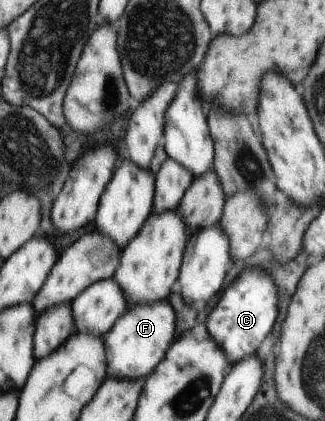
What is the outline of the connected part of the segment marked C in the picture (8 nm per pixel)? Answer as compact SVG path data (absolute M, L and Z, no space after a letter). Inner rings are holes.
M244 269L226 287L226 291L222 291L222 297L218 299L214 309L210 311L210 315L207 315L205 325L207 334L222 347L222 351L226 353L231 366L234 362L240 361L240 359L244 359L244 357L248 357L252 353L256 353L256 349L260 347L260 343L264 341L264 337L268 335L272 325L274 325L277 313L276 301L276 287L274 287L272 279L268 279L268 275L264 275L260 269Z

